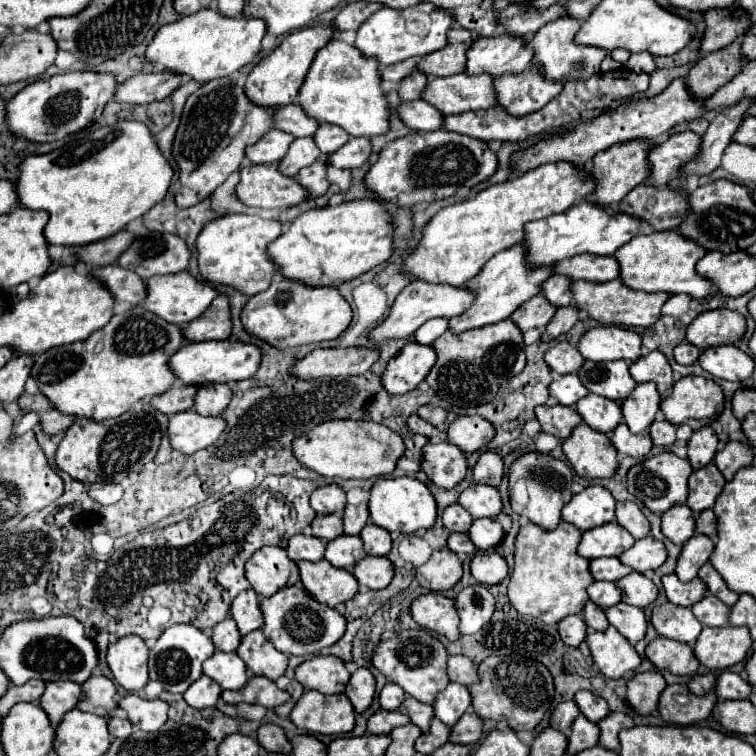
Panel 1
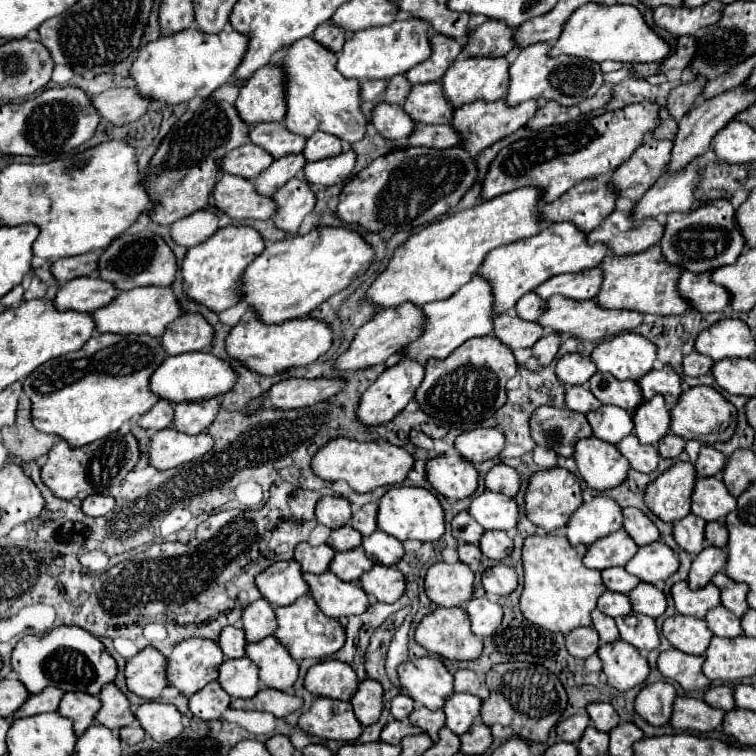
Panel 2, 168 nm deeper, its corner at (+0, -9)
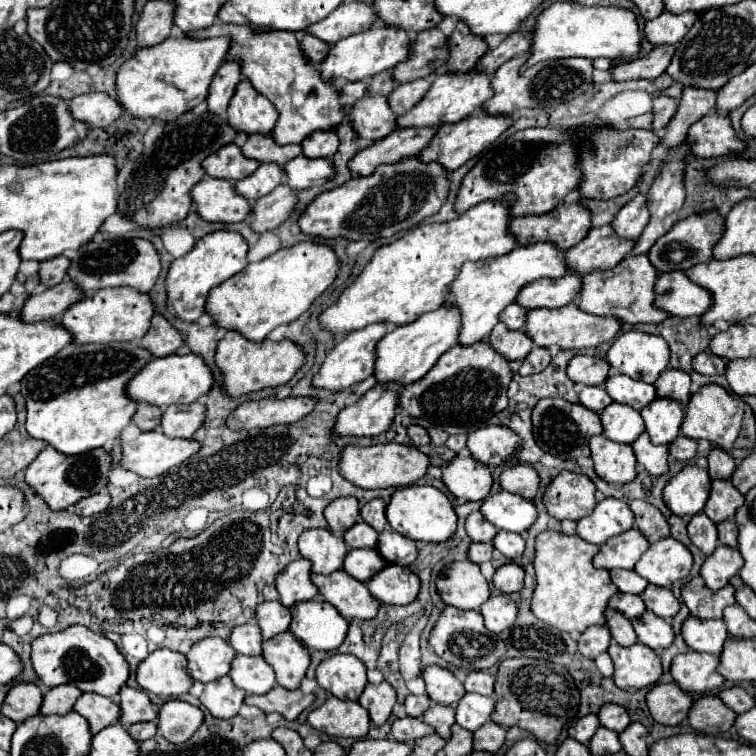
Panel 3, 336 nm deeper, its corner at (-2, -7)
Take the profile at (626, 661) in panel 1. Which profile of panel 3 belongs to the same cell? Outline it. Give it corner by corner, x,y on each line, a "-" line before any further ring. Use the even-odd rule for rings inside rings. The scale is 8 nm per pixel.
616,642
610,644
608,654
614,662
614,684
622,690
626,688
646,688
658,682
662,676
662,664
654,650
644,644
632,644
630,648

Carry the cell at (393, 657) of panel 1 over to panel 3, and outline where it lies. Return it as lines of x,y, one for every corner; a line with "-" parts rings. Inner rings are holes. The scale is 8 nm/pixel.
428,666
422,670
422,678
426,682
426,694
432,702
438,702
444,706
456,706
458,700
466,694
462,684
448,668

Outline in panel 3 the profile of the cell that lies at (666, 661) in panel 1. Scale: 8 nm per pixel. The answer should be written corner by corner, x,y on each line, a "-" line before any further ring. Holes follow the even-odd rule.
686,652
686,654
678,654
672,660
670,674
682,686
682,690
708,694
724,684
724,678
716,672
718,662
720,656
716,654

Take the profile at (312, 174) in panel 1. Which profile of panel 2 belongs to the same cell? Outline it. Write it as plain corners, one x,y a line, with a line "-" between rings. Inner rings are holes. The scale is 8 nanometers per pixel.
296,174
280,190
276,190
272,200
276,202
276,208
278,208
272,218
276,228
296,234
304,216
314,210
316,194
310,190
304,176

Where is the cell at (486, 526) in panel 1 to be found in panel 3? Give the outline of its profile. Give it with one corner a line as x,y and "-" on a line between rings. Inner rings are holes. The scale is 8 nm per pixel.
500,530
500,532
494,536
492,546
494,546
496,550
500,550
506,558
518,558
518,556
524,552
524,538
522,538
520,534

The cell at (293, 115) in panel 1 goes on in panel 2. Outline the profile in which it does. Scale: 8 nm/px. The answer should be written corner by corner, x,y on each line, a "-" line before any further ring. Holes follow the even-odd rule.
264,122
252,126
250,142
272,154
272,158
280,158
286,154
300,154
306,140
288,132
282,122

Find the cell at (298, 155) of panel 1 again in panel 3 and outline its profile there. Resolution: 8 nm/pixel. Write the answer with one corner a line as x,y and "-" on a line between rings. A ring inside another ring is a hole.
260,164
252,176
248,176
246,180
234,182
234,188
238,188
238,194
246,196
248,200
258,200
258,198
266,196
268,192
272,192
280,184
282,178
284,178
282,166

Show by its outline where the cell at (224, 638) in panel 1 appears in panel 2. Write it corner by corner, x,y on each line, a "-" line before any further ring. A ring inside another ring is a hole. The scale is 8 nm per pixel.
226,626
222,630
222,634
220,634
218,646
222,648
226,658
242,658
242,656
246,656
246,652
244,652
244,646
246,646
244,630
236,628
236,626

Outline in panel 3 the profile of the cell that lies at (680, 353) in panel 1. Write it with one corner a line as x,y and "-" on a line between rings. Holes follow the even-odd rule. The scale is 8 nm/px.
698,354
698,356
694,356
694,360
692,360
692,368
694,368
698,374
712,376
712,374
724,374
726,364
724,364
722,358
718,358
718,356
714,356
714,354

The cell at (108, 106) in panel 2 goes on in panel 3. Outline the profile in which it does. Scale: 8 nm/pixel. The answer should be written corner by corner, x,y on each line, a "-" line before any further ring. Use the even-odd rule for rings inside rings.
90,92
70,100
70,112
76,120
86,120
92,126
108,126
122,118
124,108
106,92

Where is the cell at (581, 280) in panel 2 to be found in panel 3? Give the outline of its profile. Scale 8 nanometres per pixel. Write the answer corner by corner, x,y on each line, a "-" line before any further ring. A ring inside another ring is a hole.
572,272
562,280
536,280
518,294
518,304
532,308
562,308
578,298
582,292
582,276

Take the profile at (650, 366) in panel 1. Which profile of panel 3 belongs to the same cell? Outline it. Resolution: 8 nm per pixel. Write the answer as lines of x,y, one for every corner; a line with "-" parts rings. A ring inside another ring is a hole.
666,368
660,372
660,378
654,382
654,388
660,398
672,398
686,406
690,398
690,376
682,370

